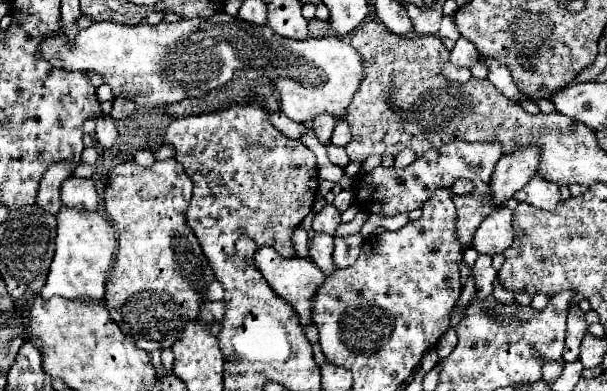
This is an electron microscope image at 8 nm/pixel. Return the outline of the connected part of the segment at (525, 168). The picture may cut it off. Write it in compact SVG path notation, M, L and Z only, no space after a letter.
M534 146L516 150L514 154L502 156L498 160L490 180L490 196L494 206L502 206L530 182L532 174L536 174L538 160L540 154Z

